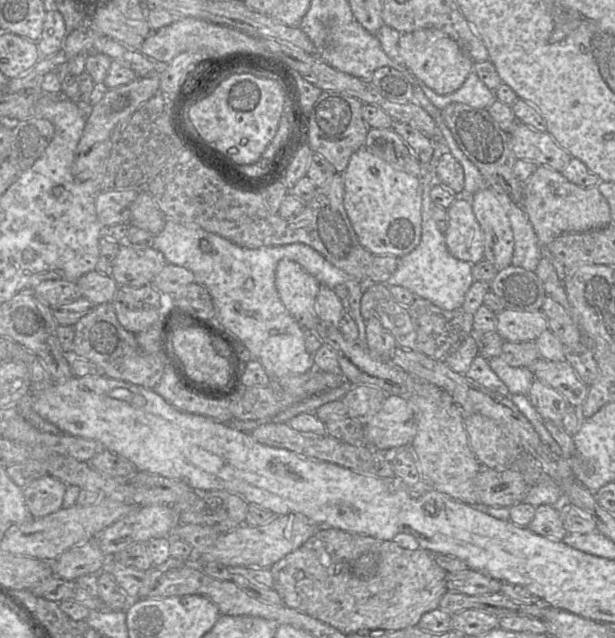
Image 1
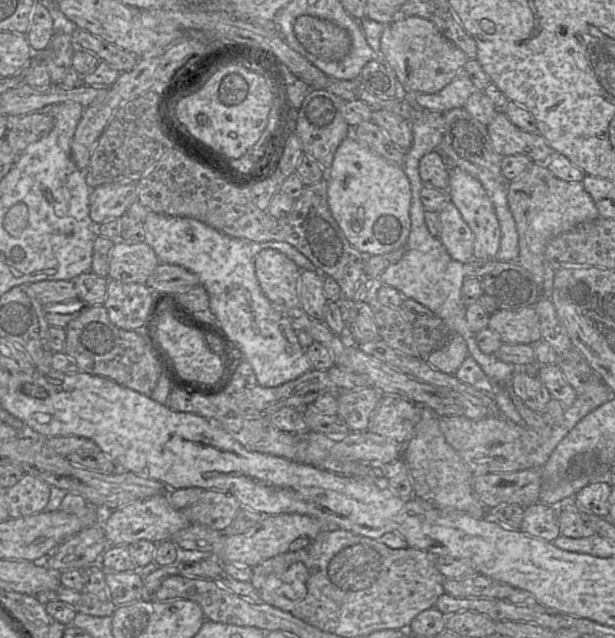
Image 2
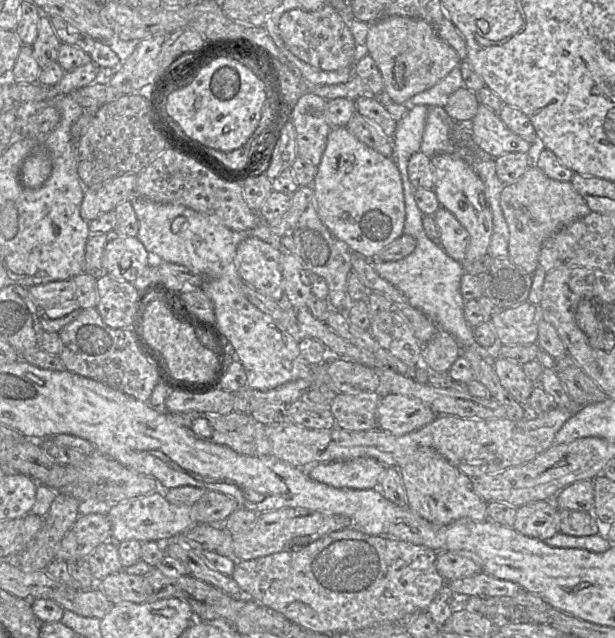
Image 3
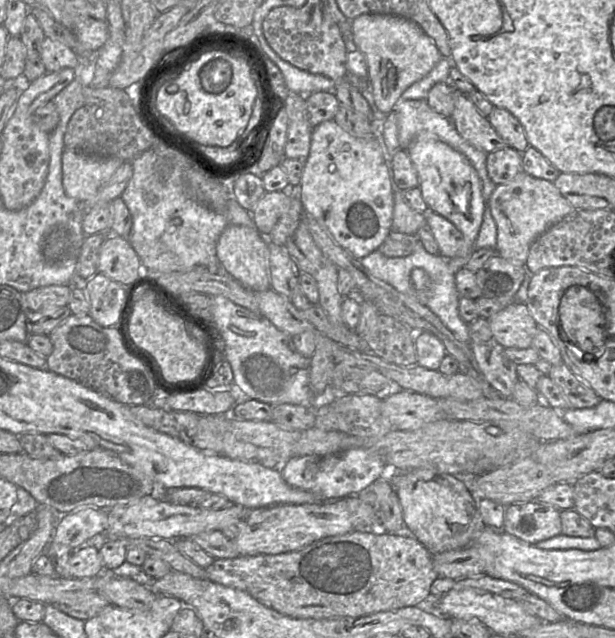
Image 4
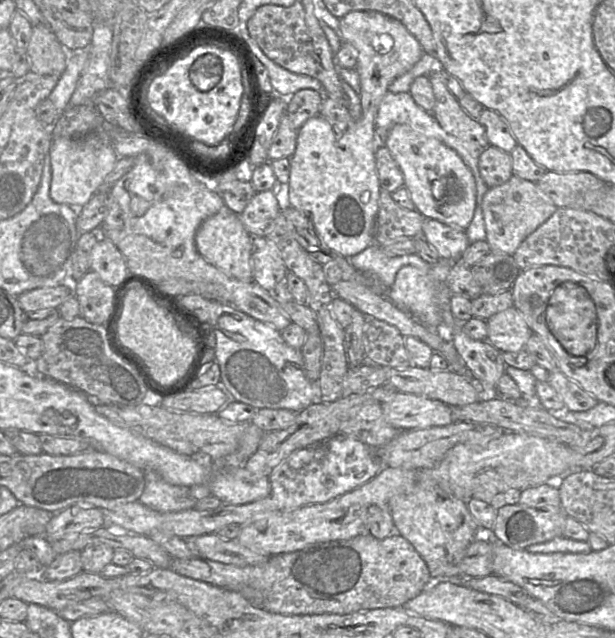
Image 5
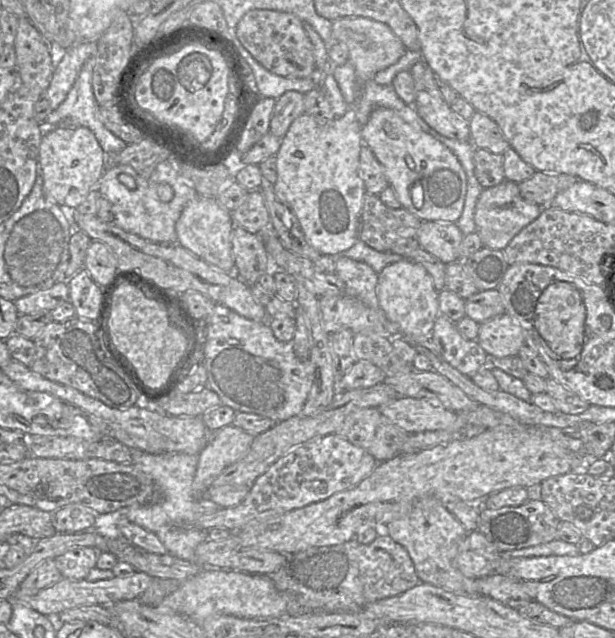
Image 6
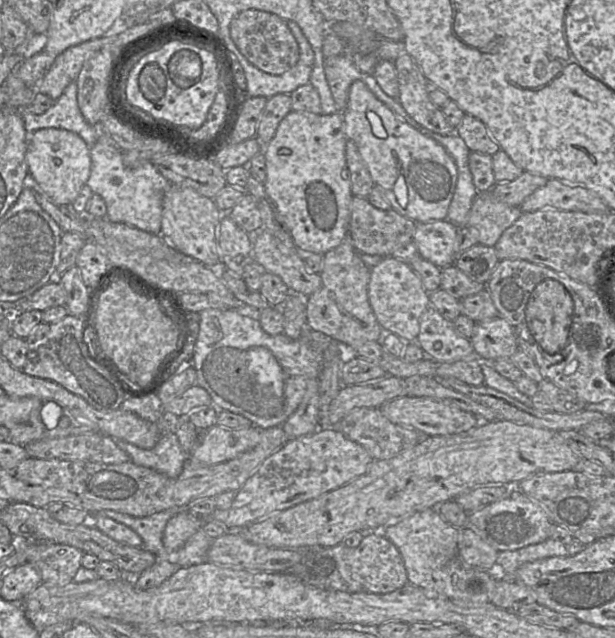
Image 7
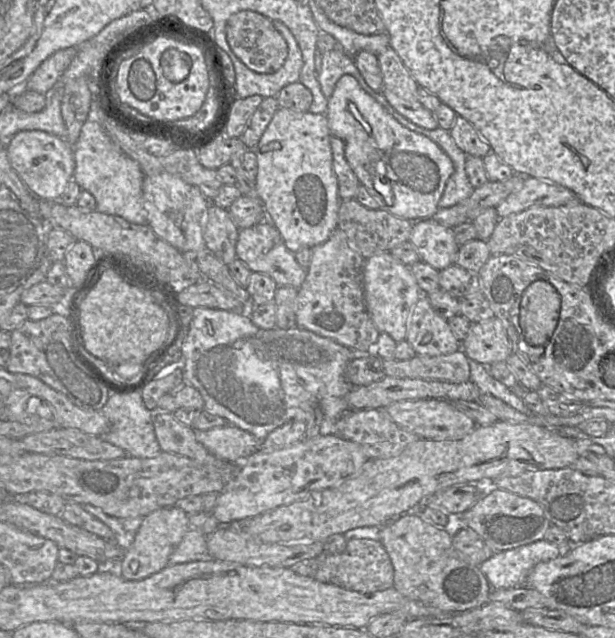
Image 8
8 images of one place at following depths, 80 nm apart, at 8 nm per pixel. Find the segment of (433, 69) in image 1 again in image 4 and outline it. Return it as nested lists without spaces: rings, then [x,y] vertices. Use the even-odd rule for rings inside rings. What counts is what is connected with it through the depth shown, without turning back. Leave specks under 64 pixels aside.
[[[363,14],[352,20],[351,34],[354,47],[362,52],[367,61],[368,78],[374,109],[378,115],[388,114],[401,100],[403,92],[415,82],[424,78],[444,58],[434,41],[414,21],[385,14]]]

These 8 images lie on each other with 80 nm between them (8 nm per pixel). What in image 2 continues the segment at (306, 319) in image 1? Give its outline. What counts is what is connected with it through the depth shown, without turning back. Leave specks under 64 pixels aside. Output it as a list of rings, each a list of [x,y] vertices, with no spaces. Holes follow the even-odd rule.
[[[263,249],[254,265],[259,285],[275,307],[300,307],[298,280],[302,270],[290,258],[275,249]]]

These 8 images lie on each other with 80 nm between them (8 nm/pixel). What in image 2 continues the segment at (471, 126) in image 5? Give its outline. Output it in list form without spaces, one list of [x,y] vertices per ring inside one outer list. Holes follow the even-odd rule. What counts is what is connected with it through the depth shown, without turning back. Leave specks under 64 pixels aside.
[[[499,111],[487,125],[488,135],[494,151],[501,156],[522,154],[533,162],[546,163],[549,157],[557,153],[539,133],[529,133],[515,126],[508,117]]]

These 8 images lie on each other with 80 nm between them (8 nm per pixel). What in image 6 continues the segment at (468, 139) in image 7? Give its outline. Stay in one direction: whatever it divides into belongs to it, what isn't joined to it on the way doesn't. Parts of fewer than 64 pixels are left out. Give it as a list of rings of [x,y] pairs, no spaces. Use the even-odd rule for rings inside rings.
[[[476,111],[469,119],[469,129],[470,142],[475,148],[494,154],[502,154],[510,148],[498,124],[482,112]]]

